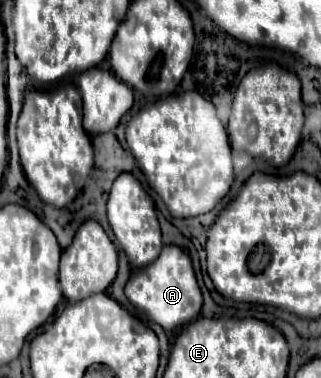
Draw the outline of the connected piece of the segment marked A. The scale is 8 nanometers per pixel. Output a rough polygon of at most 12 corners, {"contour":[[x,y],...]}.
{"contour":[[165,246],[125,296],[165,330],[203,304],[191,258]]}

